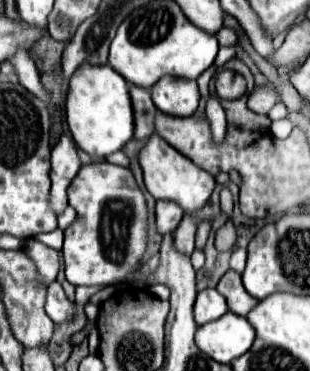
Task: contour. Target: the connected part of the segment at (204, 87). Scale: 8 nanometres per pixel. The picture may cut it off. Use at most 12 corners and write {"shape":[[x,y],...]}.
{"shape":[[212,65],[200,78],[200,94],[208,98],[208,82],[215,75],[217,67]]}

